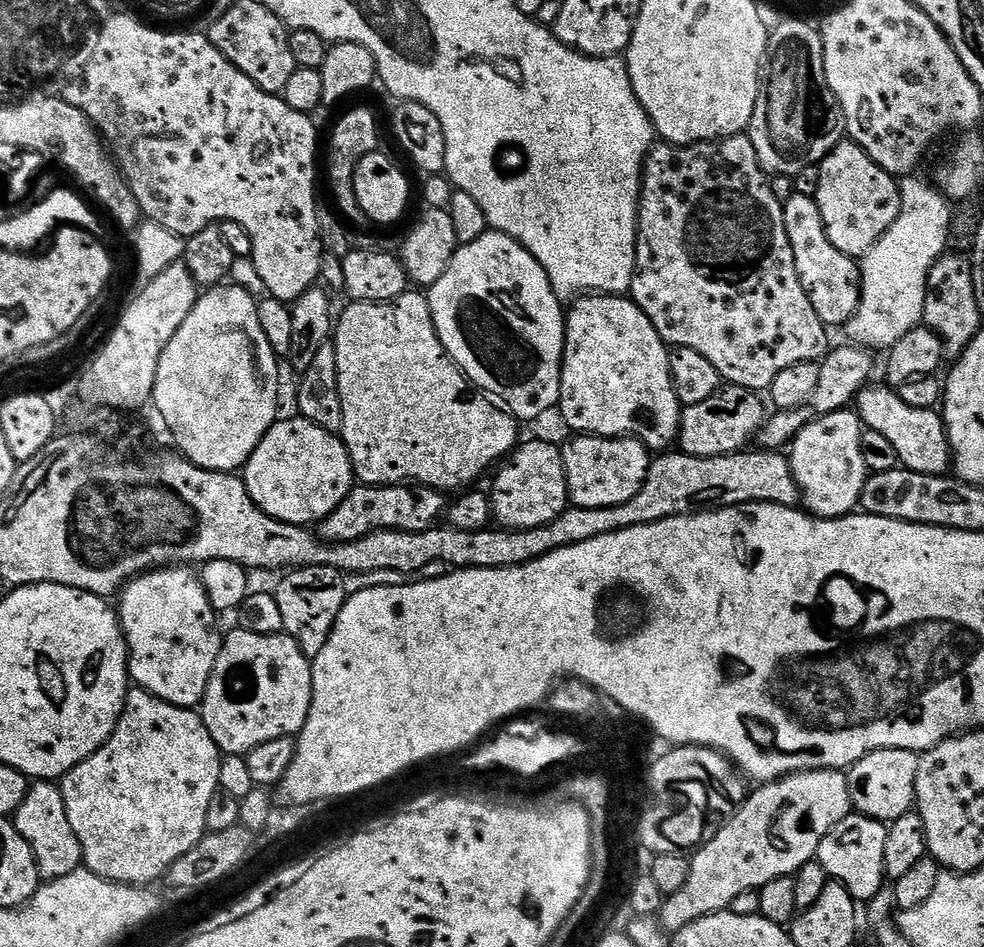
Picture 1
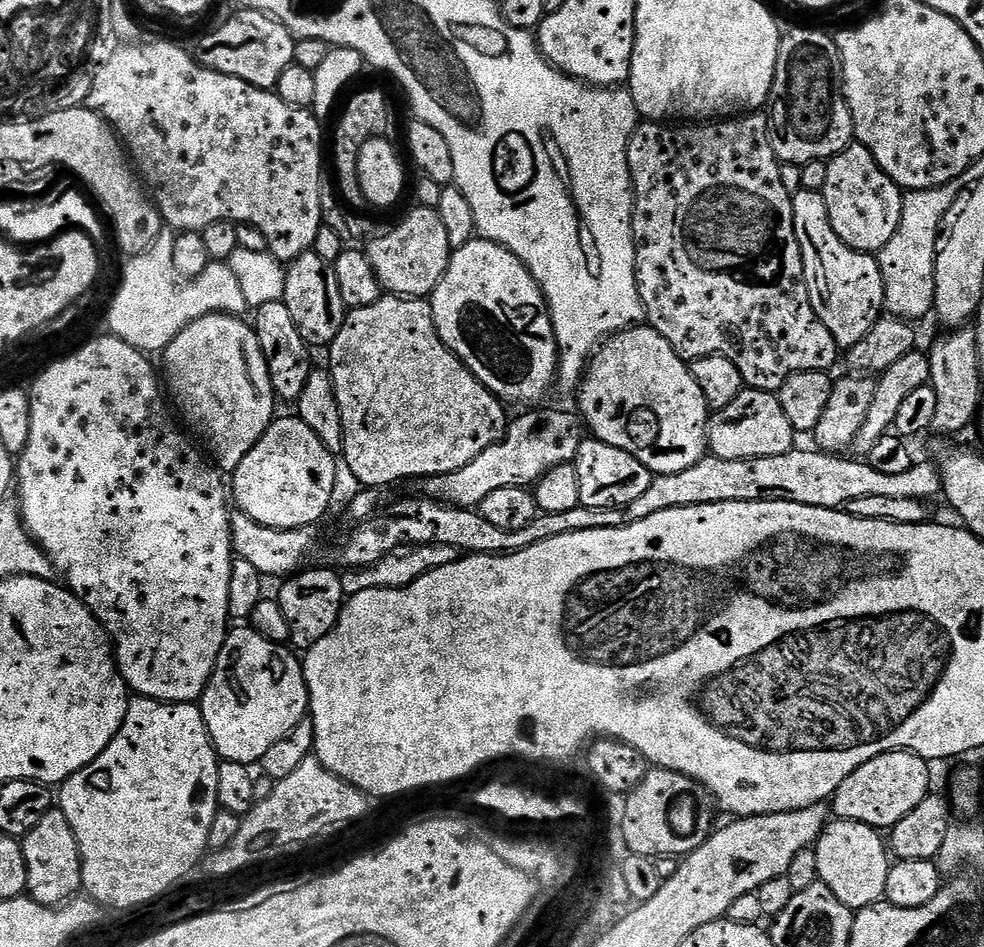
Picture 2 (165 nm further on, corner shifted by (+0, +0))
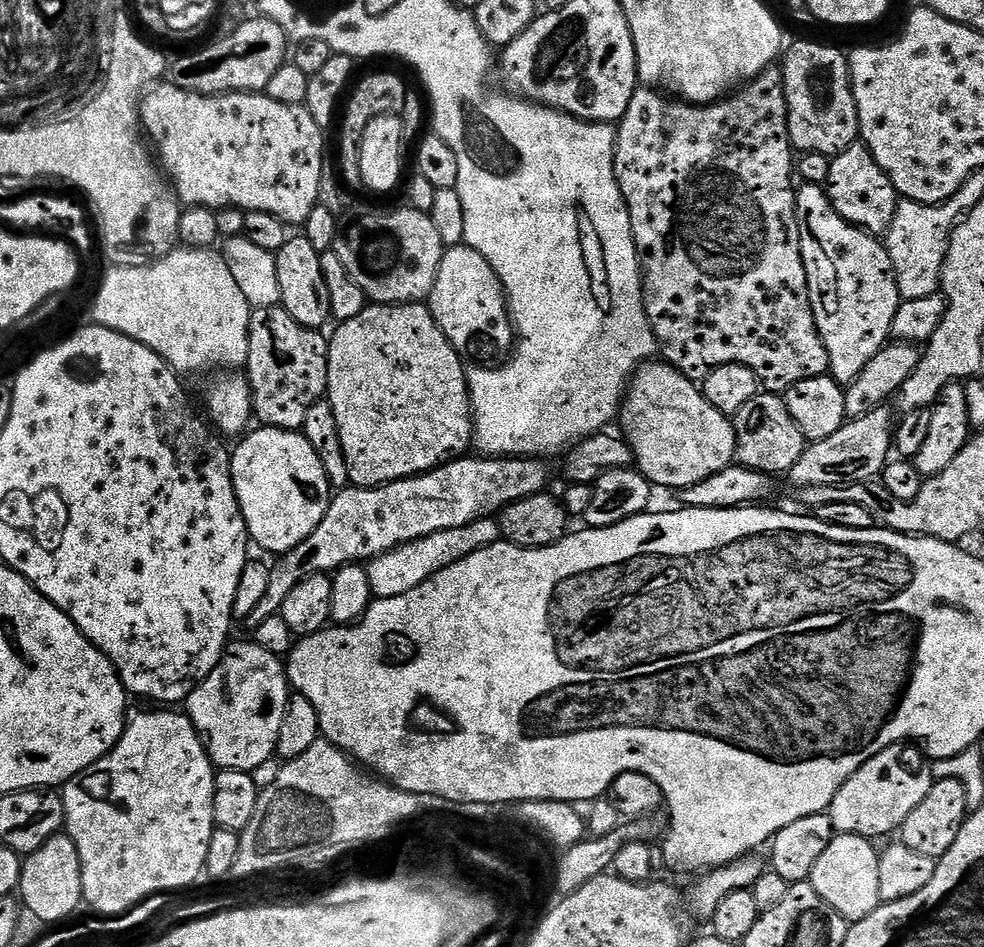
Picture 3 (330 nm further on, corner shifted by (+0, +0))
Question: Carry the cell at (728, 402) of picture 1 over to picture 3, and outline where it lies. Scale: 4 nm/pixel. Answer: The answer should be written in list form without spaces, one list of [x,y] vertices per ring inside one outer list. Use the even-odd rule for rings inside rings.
[[[761,391],[734,417],[736,430],[736,460],[745,468],[753,468],[755,472],[791,473],[794,462],[802,458],[806,441],[802,430],[798,430],[798,422],[790,418],[790,410],[786,406],[783,395]]]

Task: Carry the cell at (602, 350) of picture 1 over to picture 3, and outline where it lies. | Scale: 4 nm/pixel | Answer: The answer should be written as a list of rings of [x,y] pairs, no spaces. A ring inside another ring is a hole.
[[[645,362],[636,370],[620,405],[618,424],[624,427],[623,439],[632,448],[632,455],[641,472],[657,489],[683,490],[733,467],[736,460],[736,430],[733,421],[719,412],[705,398],[693,381],[687,380],[667,362]]]

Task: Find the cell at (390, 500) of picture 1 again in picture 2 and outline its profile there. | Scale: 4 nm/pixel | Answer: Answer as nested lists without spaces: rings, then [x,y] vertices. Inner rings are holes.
[[[544,408],[541,412],[524,410],[520,417],[509,423],[504,437],[494,446],[486,446],[474,462],[466,462],[462,470],[437,476],[421,476],[415,481],[421,497],[450,504],[454,508],[479,509],[486,494],[503,490],[506,486],[531,489],[543,478],[548,469],[556,464],[571,464],[576,459],[578,448],[586,429],[577,413],[563,412],[560,408]]]

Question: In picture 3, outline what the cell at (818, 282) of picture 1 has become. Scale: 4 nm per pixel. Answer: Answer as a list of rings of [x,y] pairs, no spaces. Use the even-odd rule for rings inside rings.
[[[801,183],[796,188],[796,221],[800,235],[802,262],[806,266],[806,282],[814,322],[828,355],[828,372],[841,386],[847,386],[866,370],[870,358],[884,349],[892,334],[892,323],[902,303],[896,275],[887,247],[877,237],[846,222],[830,202],[827,191],[819,184]]]

